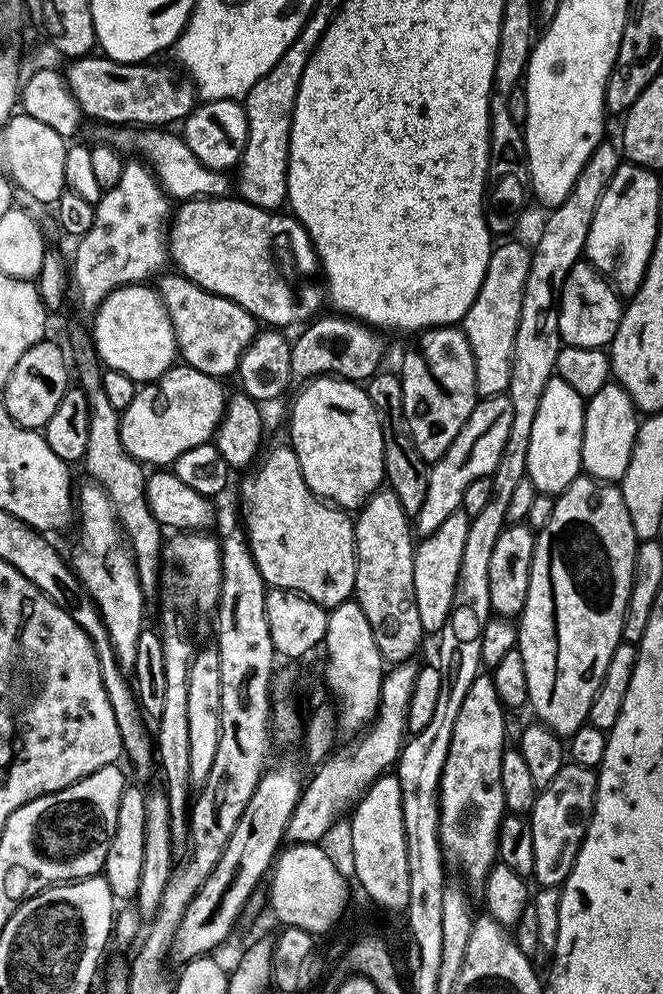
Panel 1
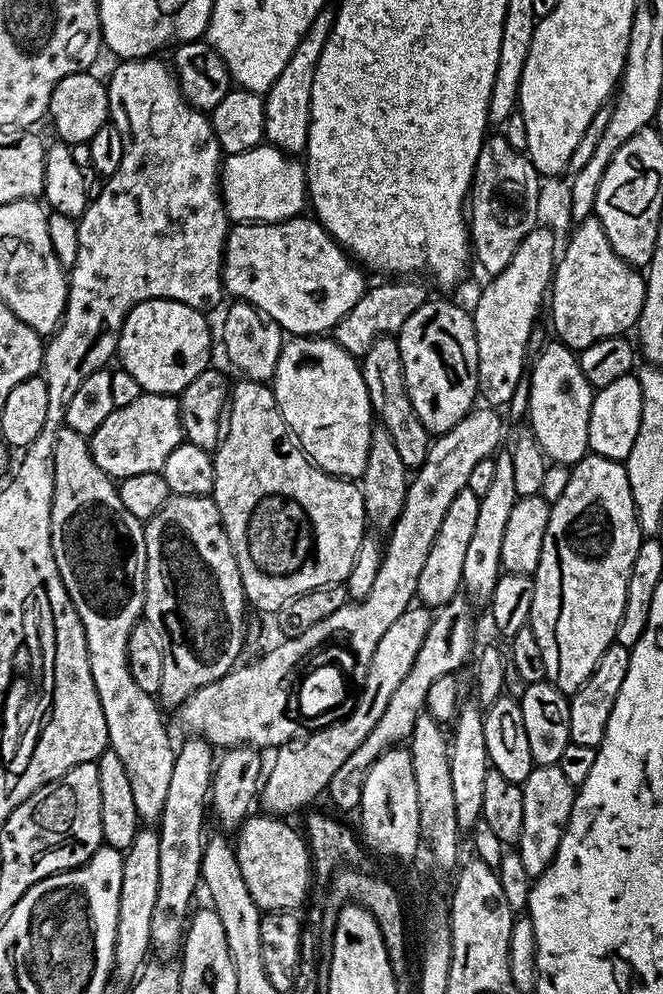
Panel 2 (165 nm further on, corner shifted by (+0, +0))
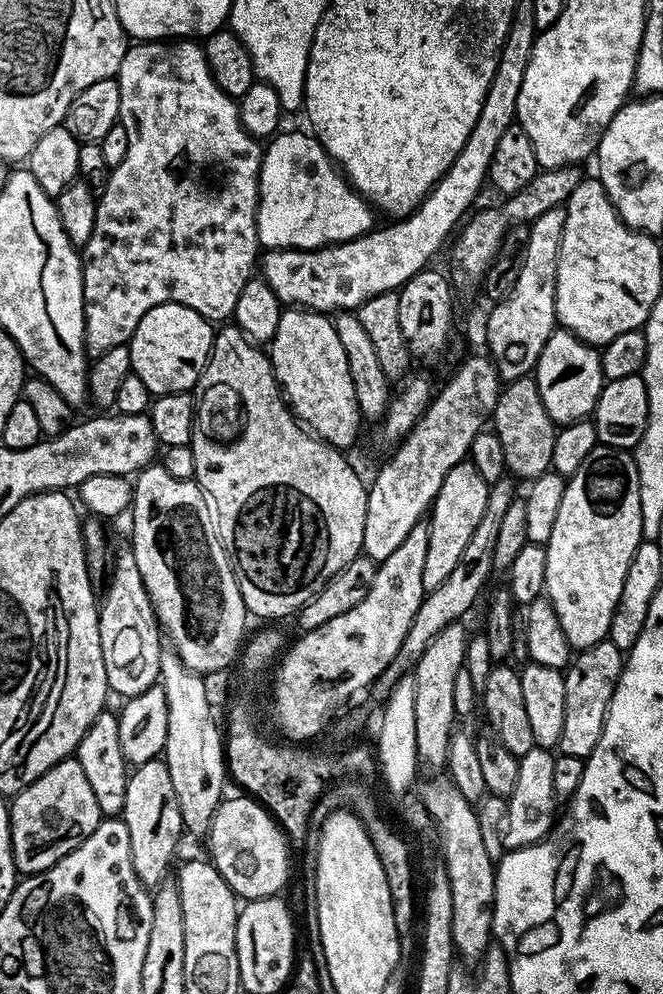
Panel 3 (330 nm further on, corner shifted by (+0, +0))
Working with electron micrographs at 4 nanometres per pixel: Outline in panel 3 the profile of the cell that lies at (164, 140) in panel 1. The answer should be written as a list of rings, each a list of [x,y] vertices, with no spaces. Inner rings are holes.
[[[283,132],[267,141],[260,157],[260,205],[256,211],[259,247],[323,248],[326,244],[345,244],[373,231],[372,205],[341,175],[315,135]]]

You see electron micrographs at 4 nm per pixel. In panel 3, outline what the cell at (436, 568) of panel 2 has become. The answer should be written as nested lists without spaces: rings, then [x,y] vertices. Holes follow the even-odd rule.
[[[470,462],[454,466],[454,470],[446,474],[442,490],[438,490],[436,500],[430,509],[430,519],[427,521],[430,546],[426,550],[426,567],[422,569],[422,586],[425,593],[442,586],[442,582],[446,582],[446,574],[450,574],[454,566],[458,566],[462,549],[466,542],[470,542],[470,534],[474,534],[482,514],[486,511],[489,487],[482,474],[478,474],[478,470],[474,470]]]

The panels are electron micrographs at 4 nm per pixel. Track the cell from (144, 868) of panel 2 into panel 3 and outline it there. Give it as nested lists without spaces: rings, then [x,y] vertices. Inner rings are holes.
[[[157,758],[131,769],[122,819],[126,830],[130,830],[130,854],[134,870],[145,888],[155,889],[169,879],[168,867],[176,856],[180,836],[185,835],[178,794],[174,794],[174,782],[170,782],[170,770],[164,765],[163,759]]]

